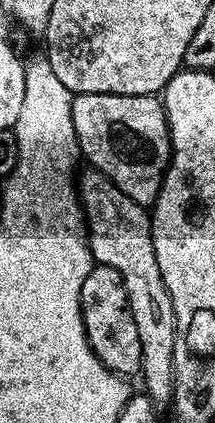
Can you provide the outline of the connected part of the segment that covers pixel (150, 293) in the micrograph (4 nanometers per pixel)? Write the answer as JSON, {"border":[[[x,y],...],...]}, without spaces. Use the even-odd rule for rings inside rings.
{"border":[[[85,169],[82,175],[80,172],[77,194],[94,264],[111,265],[111,269],[119,269],[119,277],[123,277],[131,317],[135,317],[135,326],[139,328],[139,346],[143,348],[139,375],[145,378],[144,394],[154,404],[168,404],[173,393],[173,350],[177,326],[171,293],[167,293],[163,273],[159,273],[159,261],[155,261],[150,212],[131,201],[131,197],[127,197],[127,193],[123,193],[123,189],[116,187],[101,171]]]}

